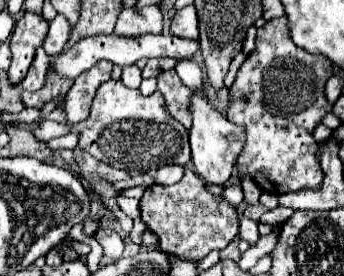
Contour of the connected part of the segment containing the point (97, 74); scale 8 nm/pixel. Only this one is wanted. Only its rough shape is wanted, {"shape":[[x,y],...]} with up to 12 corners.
{"shape":[[101,60],[67,92],[67,124],[89,116],[97,88],[111,78],[113,64]]}

